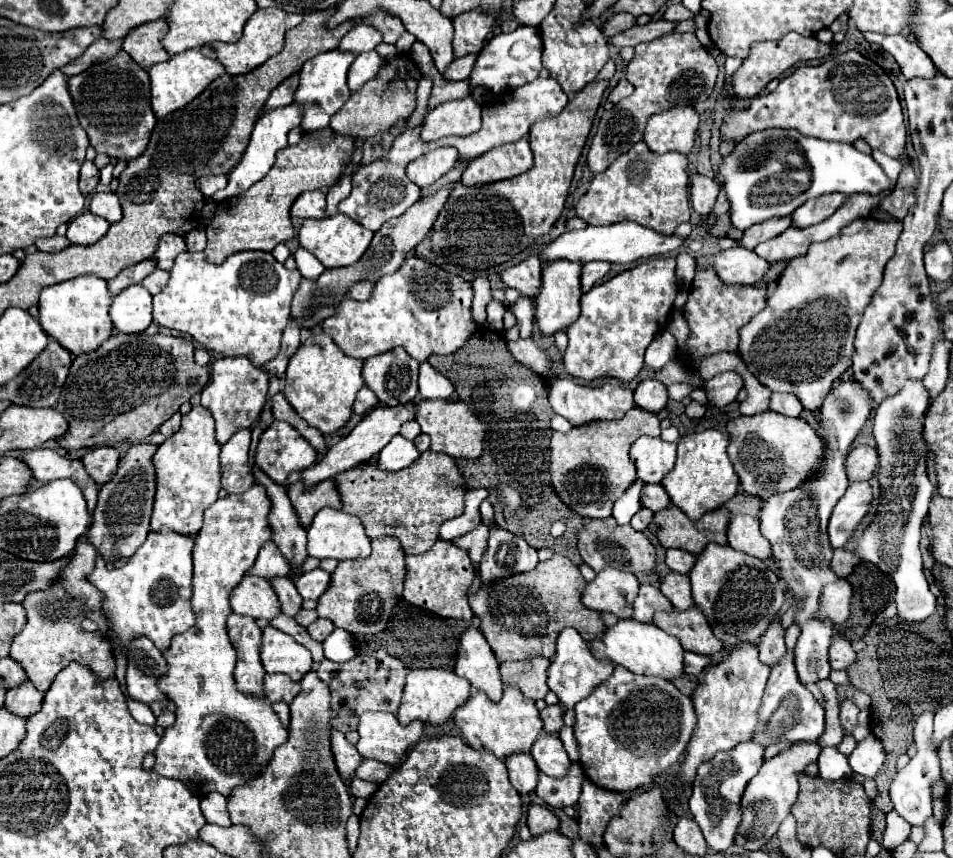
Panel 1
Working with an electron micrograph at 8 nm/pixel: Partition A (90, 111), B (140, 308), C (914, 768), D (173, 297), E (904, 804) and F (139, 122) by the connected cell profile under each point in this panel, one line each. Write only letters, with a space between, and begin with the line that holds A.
A F
B
C E
D

